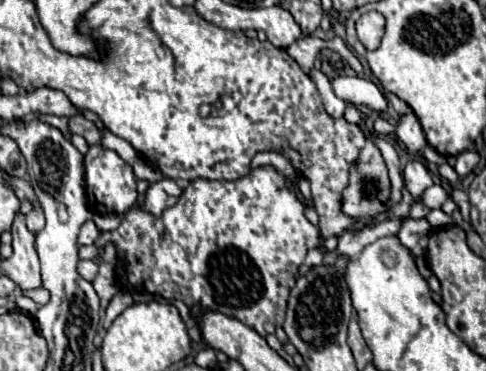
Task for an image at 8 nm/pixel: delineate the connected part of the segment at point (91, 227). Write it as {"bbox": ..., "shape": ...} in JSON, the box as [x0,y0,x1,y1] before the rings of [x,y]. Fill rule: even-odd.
{"bbox":[78,221,100,245],"shape":[[[86,221],[86,223],[82,225],[82,229],[80,229],[78,243],[80,243],[80,245],[92,245],[92,243],[98,239],[98,233],[100,233],[100,229],[96,227],[96,223],[94,223],[94,221]]]}

